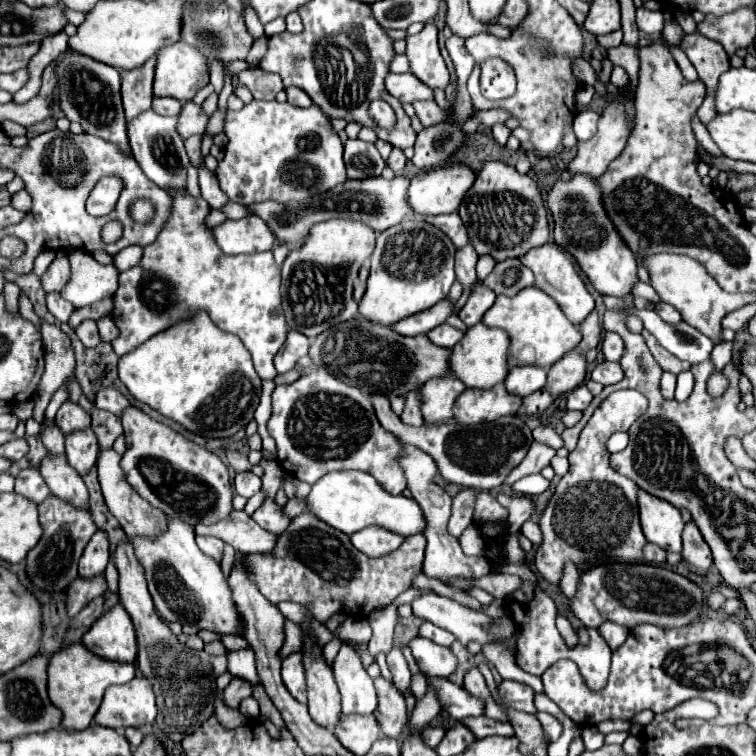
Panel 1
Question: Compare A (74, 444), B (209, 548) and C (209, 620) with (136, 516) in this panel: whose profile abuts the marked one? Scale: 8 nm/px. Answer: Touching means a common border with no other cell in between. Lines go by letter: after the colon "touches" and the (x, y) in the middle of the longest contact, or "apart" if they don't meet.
A: touches (97, 456)
B: apart
C: touches (157, 536)

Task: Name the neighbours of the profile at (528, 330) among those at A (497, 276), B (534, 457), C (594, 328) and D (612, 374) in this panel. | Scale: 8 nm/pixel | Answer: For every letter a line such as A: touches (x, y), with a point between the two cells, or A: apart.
A: touches (516, 293)
B: apart
C: touches (581, 337)
D: apart

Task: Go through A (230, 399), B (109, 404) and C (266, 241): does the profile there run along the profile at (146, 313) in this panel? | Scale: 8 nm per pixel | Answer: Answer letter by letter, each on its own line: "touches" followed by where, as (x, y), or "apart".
A: touches (215, 325)
B: apart
C: touches (234, 254)

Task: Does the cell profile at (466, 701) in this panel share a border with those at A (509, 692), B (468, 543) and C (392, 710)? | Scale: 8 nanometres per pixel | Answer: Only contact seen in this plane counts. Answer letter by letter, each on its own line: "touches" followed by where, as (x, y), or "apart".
A: apart
B: apart
C: apart

